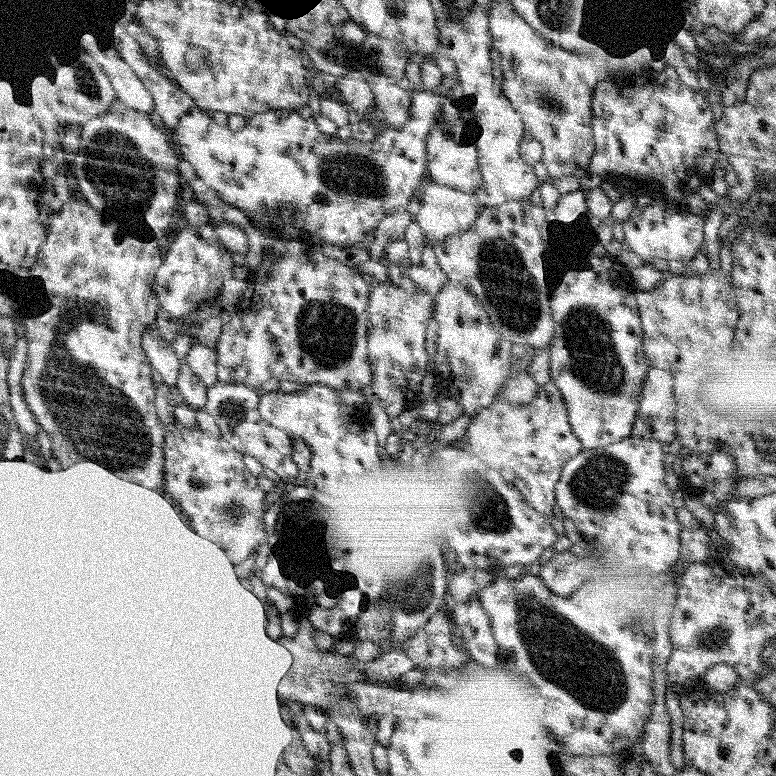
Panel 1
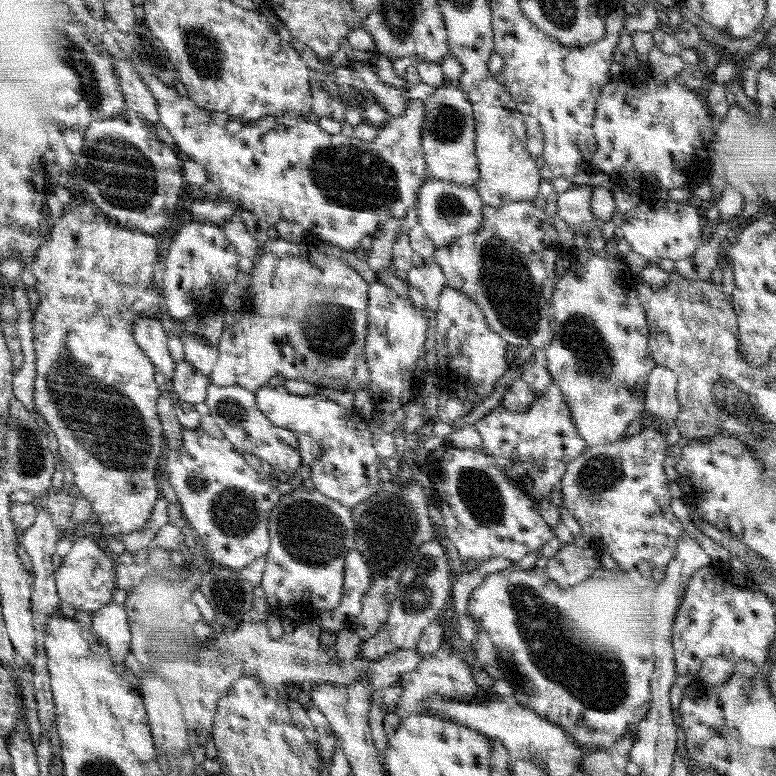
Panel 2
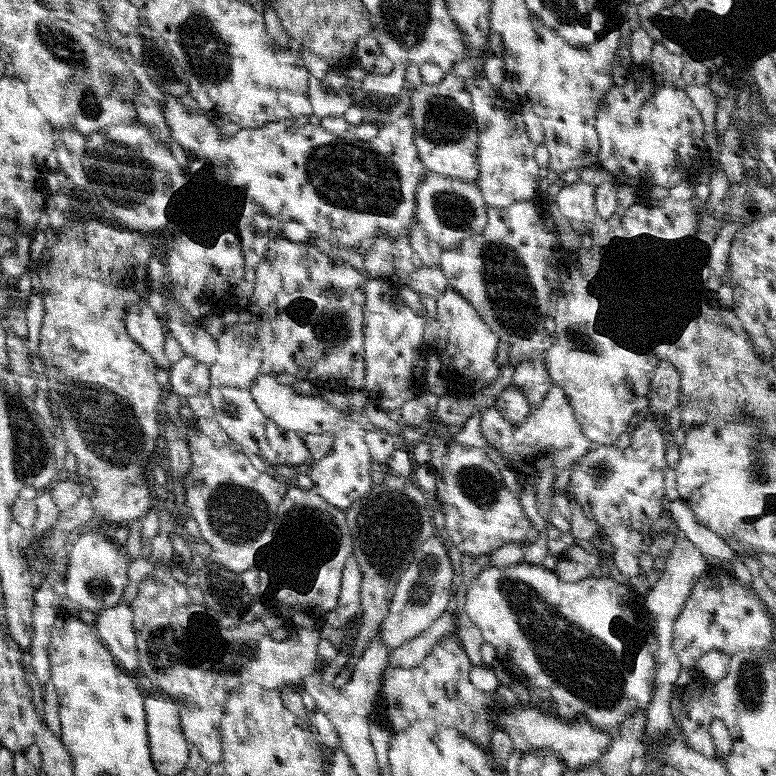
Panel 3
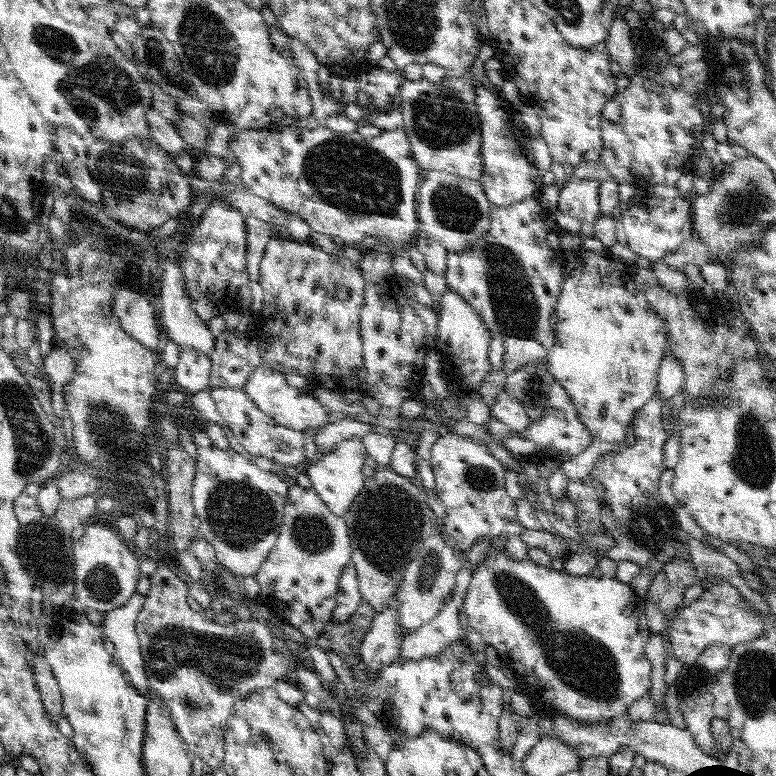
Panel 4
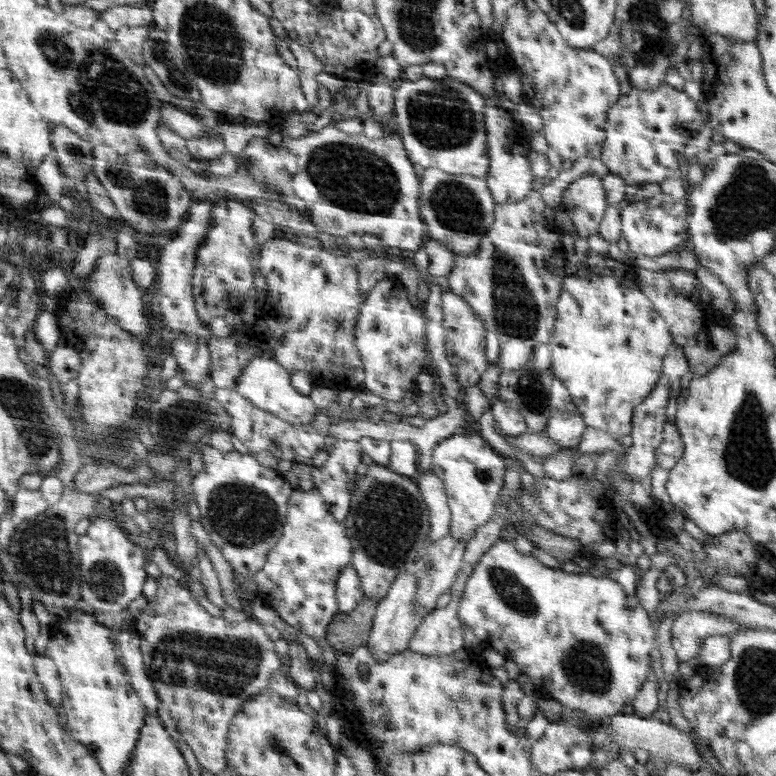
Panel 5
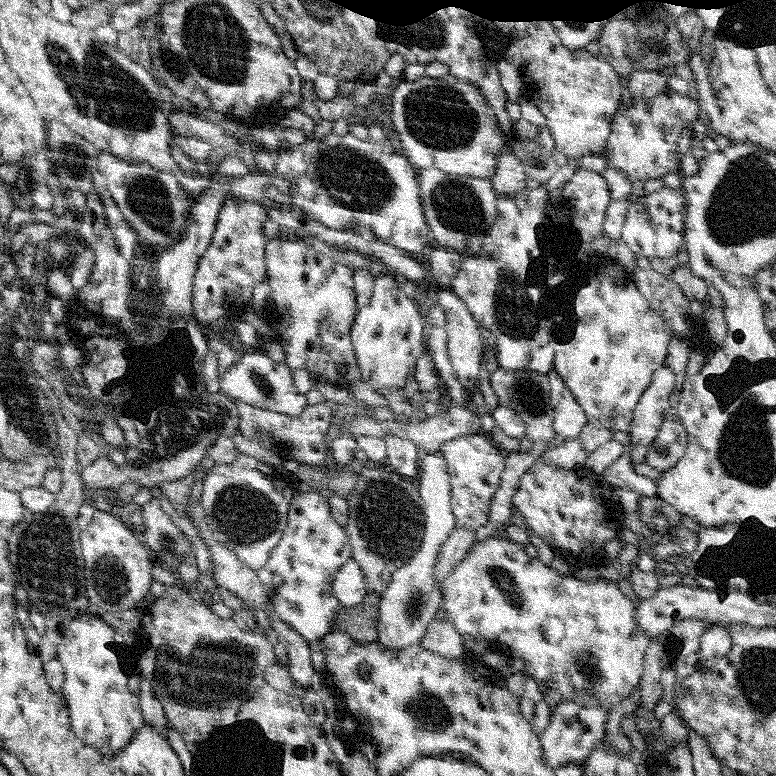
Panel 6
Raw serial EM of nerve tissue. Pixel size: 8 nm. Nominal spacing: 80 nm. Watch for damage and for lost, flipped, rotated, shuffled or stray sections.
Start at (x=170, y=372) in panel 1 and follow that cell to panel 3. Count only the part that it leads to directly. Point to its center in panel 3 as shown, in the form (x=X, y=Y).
(x=142, y=323)

